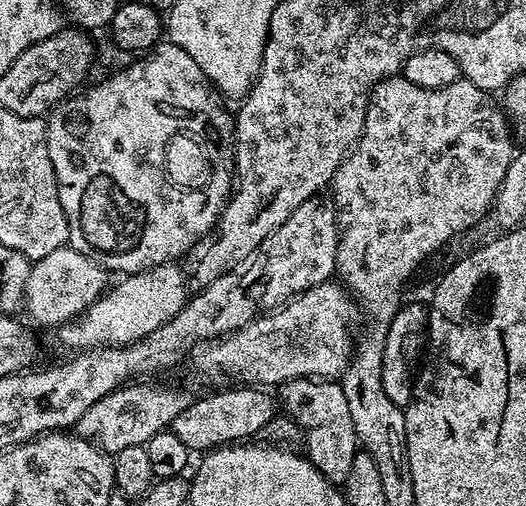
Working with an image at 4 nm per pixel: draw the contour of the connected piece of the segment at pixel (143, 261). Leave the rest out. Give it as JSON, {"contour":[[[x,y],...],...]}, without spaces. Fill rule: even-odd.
{"contour":[[[161,44],[144,55],[143,61],[130,62],[133,63],[110,82],[101,82],[86,94],[81,92],[58,103],[48,115],[45,132],[54,166],[75,156],[91,154],[91,158],[99,160],[103,156],[105,168],[119,180],[121,190],[127,190],[127,194],[121,190],[113,192],[121,196],[121,212],[113,196],[93,198],[93,206],[87,204],[87,210],[83,210],[87,234],[69,236],[68,240],[72,249],[100,264],[106,272],[121,270],[122,275],[172,263],[180,254],[187,253],[220,223],[221,211],[229,198],[225,192],[225,170],[217,170],[213,186],[197,190],[197,194],[181,194],[181,190],[173,190],[165,182],[161,150],[167,148],[169,134],[177,126],[189,126],[189,130],[197,130],[205,138],[235,134],[231,114],[213,99],[214,91],[203,69],[183,48]],[[97,152],[99,156],[95,156]],[[127,196],[133,196],[133,208]]]}

